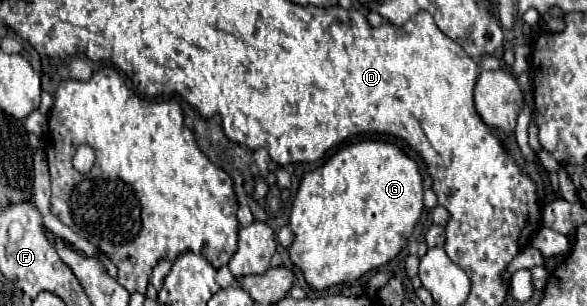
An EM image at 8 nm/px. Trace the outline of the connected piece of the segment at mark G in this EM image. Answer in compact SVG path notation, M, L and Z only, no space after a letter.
M359 140L347 144L301 180L289 218L289 228L295 232L289 258L301 268L307 284L315 290L353 282L387 264L403 250L423 214L423 208L423 178L419 166L401 146L383 140Z

